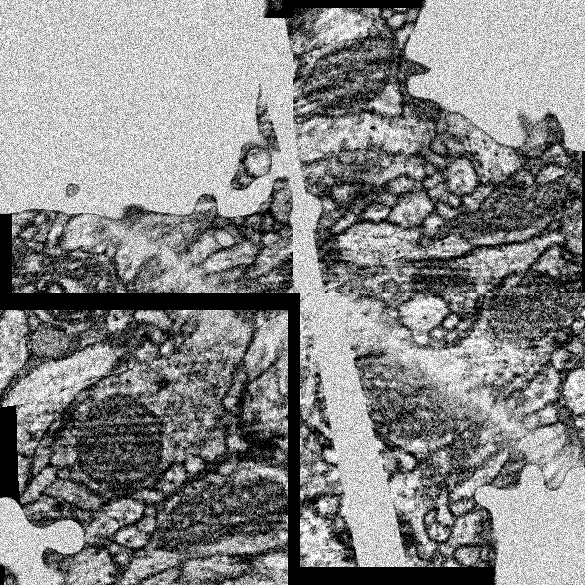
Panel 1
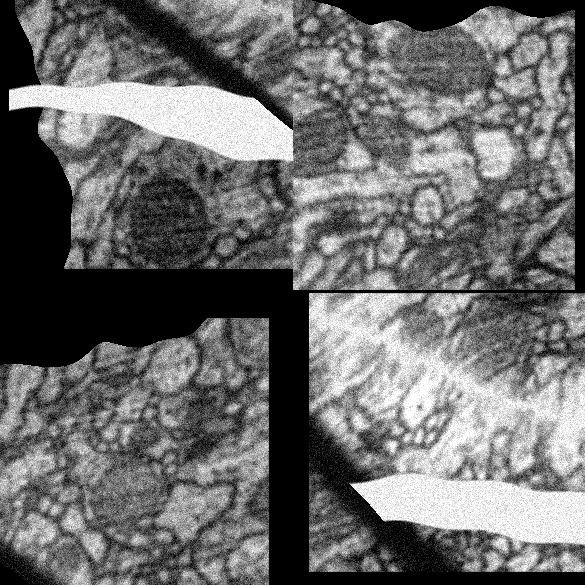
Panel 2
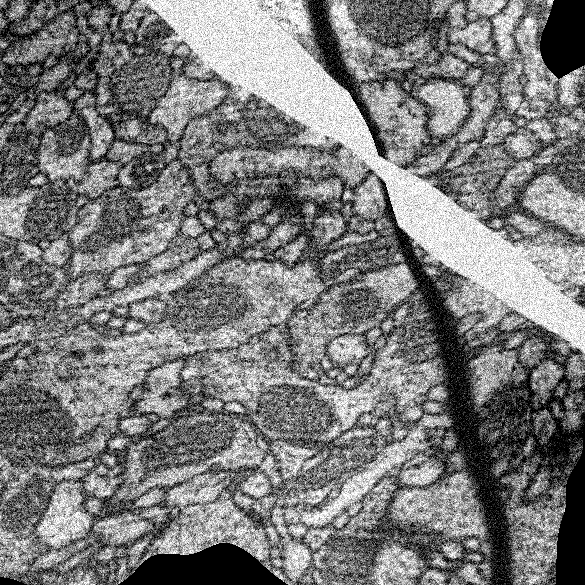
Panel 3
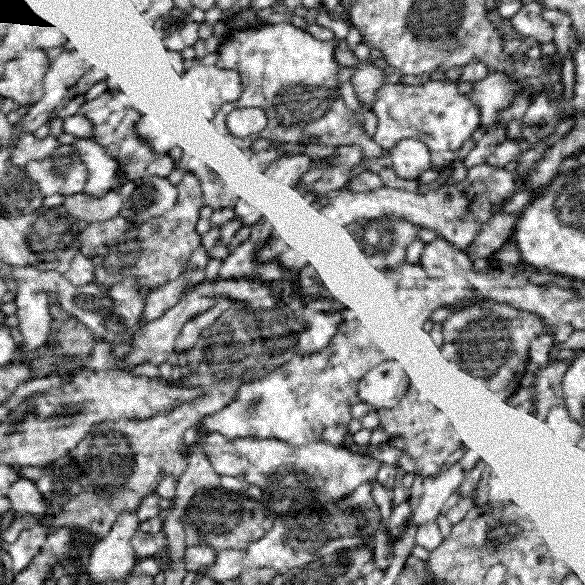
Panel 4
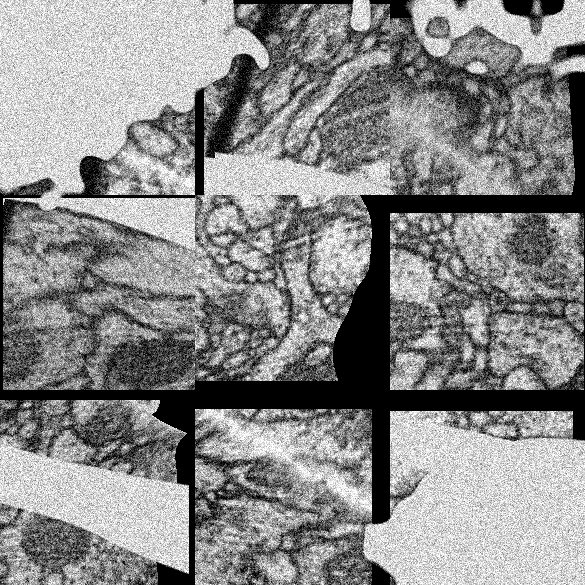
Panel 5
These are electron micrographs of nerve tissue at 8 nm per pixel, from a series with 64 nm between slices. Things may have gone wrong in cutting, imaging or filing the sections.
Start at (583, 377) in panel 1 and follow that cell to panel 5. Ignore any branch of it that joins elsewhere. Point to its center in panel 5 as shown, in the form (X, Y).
(69, 451)

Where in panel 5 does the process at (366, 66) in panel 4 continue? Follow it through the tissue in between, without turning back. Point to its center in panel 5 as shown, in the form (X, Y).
(474, 316)

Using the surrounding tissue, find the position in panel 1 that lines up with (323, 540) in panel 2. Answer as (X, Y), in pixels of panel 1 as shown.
(240, 527)

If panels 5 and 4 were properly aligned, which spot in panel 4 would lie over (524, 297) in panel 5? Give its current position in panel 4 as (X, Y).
(420, 68)

